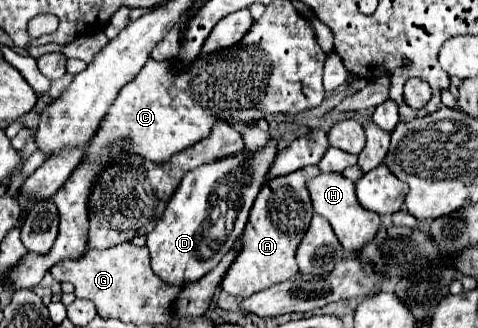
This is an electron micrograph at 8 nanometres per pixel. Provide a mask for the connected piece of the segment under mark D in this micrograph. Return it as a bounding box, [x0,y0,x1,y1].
[146,140,276,284]

